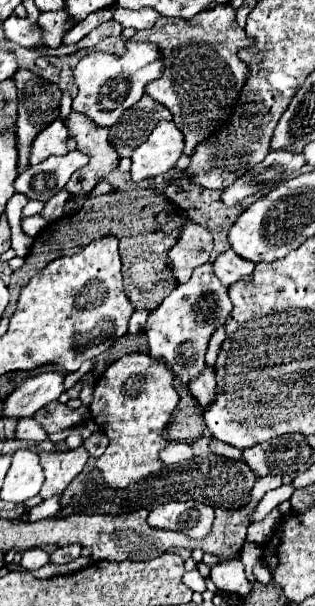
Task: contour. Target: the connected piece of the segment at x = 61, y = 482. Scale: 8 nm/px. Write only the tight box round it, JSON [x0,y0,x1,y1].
[41,446,87,498]

